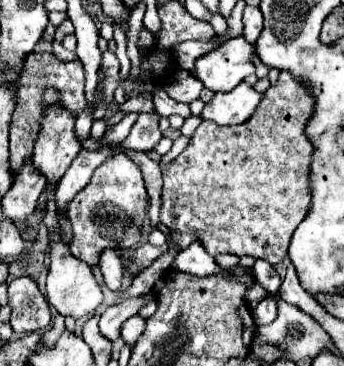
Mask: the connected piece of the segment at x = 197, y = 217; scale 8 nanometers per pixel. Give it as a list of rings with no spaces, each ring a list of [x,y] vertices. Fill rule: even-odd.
[[[280,73],[280,79],[276,85],[268,87],[254,115],[238,127],[222,127],[212,121],[202,121],[192,135],[190,145],[164,167],[160,221],[172,231],[172,245],[178,243],[184,249],[194,239],[200,239],[212,255],[252,255],[256,259],[266,259],[272,265],[288,255],[292,233],[310,209],[308,167],[312,147],[304,135],[304,127],[314,107],[310,91],[292,79],[290,73]]]

